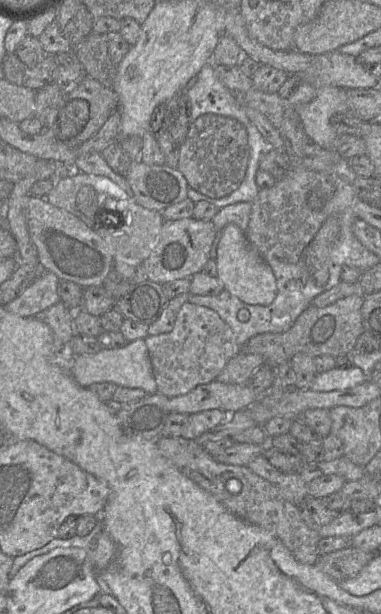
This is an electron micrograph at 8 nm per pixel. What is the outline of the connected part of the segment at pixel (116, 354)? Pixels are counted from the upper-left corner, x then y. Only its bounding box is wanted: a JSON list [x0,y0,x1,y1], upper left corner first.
[68,339,158,395]

